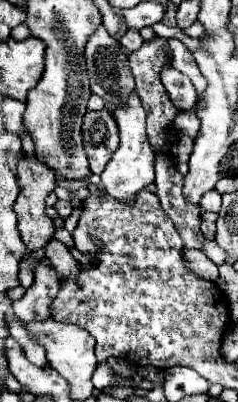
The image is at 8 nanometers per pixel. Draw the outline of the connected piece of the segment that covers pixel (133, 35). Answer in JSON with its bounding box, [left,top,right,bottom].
[122,29,144,51]

